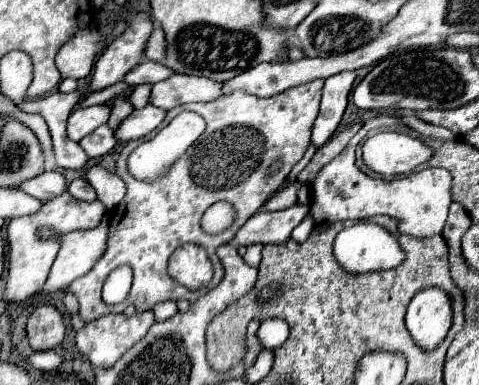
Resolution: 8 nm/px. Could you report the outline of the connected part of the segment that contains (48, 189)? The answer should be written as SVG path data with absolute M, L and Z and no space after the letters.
M46 171L34 179L24 181L20 185L20 189L40 201L48 201L48 199L54 199L56 195L62 195L66 191L66 179L58 171Z

